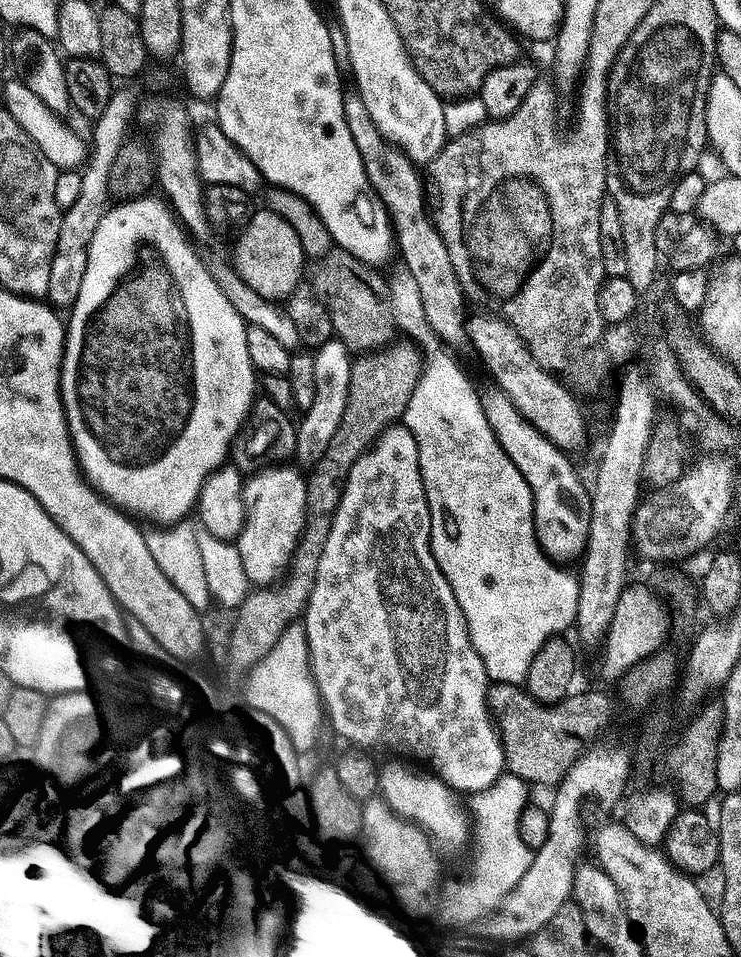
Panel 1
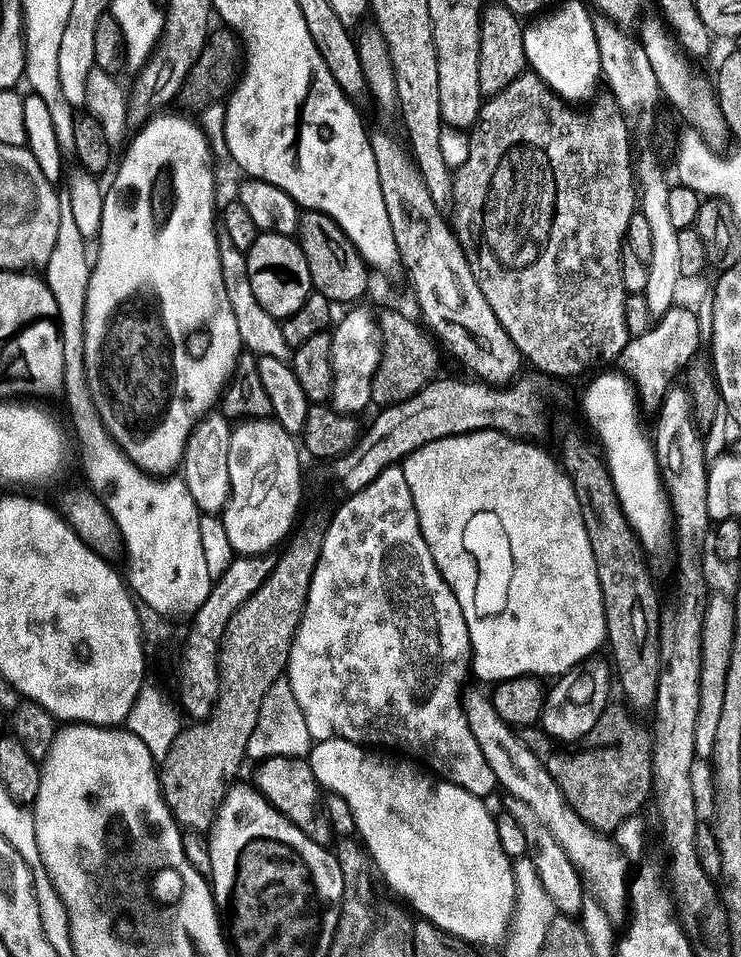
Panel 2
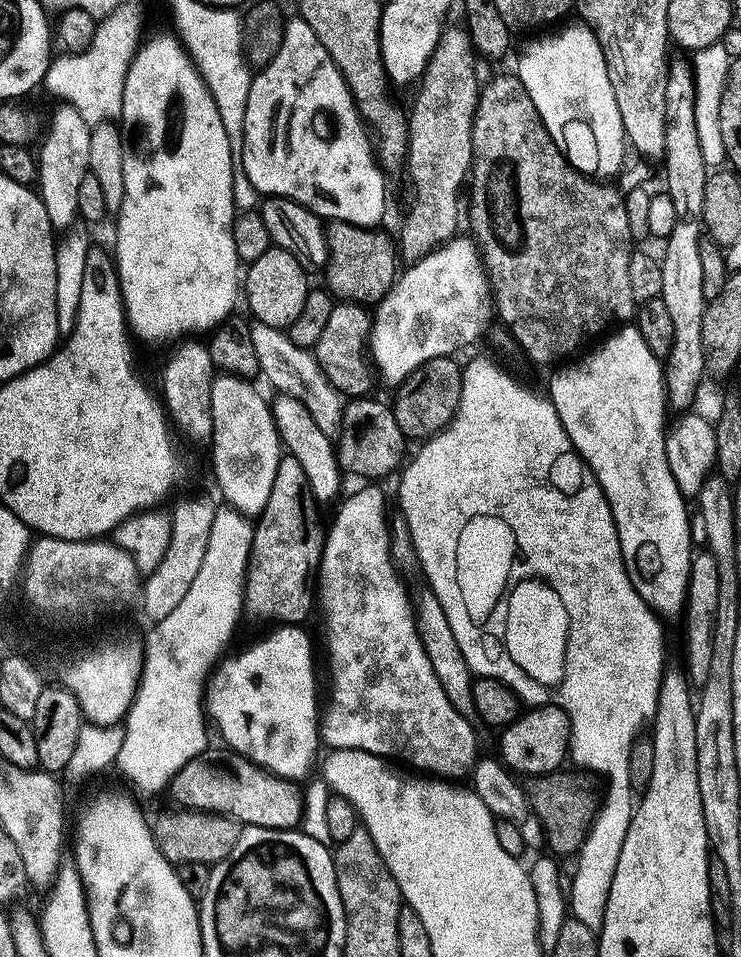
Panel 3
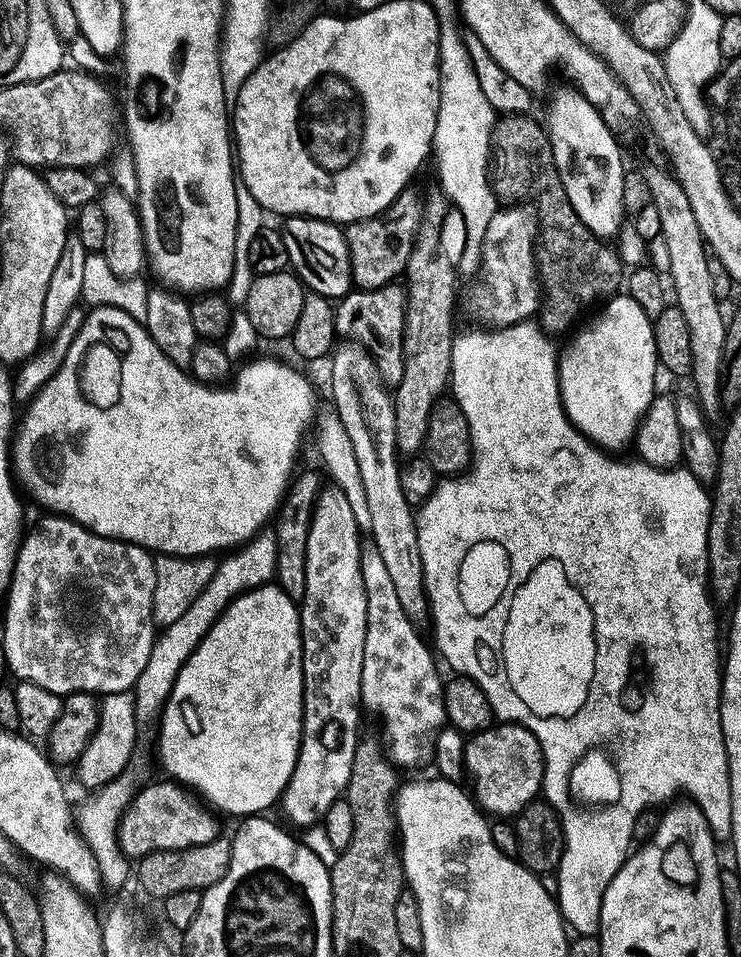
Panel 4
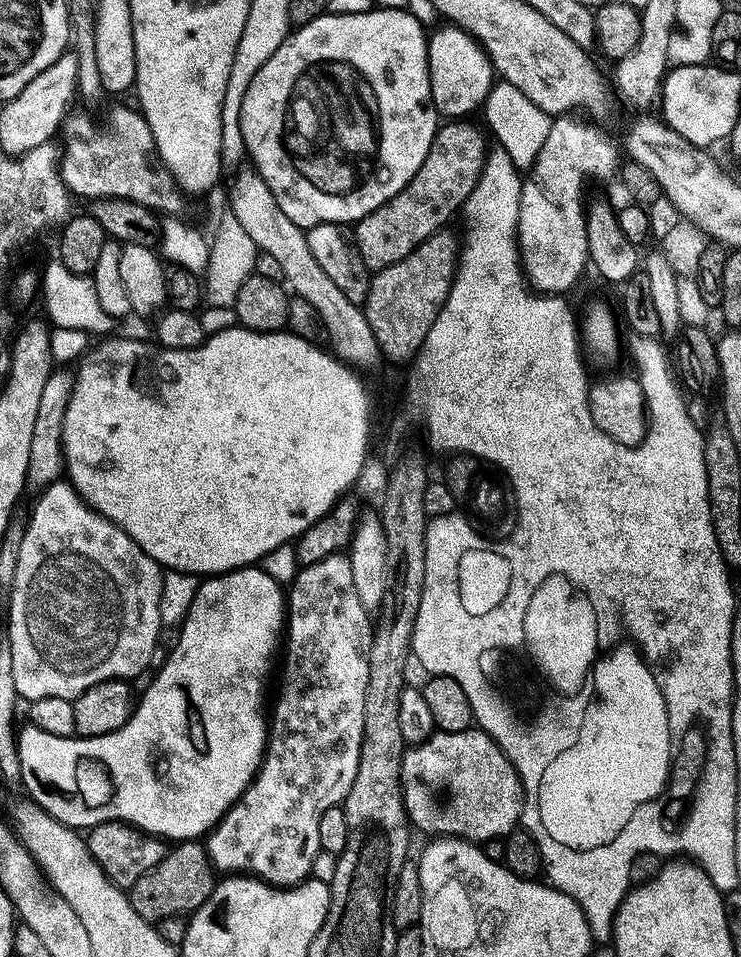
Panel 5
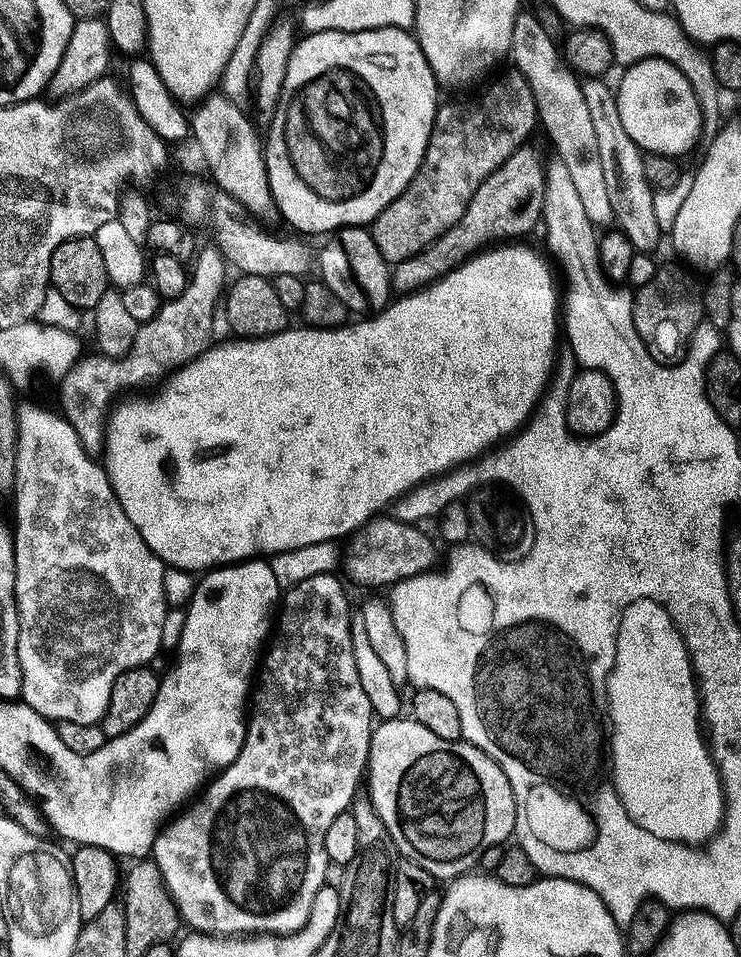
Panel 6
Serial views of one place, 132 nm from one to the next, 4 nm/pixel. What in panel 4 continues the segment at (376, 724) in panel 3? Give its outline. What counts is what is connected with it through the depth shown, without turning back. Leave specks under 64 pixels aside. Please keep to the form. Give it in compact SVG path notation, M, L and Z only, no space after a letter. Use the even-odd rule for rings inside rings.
M375 550L365 551L362 574L368 595L363 707L380 716L384 723L382 740L388 759L400 770L416 768L433 759L436 737L448 724L444 701L446 680L436 669L438 660L433 649L424 645L423 638L416 633L417 625L409 620L406 610L402 610L390 570L386 570L386 562L382 562Z

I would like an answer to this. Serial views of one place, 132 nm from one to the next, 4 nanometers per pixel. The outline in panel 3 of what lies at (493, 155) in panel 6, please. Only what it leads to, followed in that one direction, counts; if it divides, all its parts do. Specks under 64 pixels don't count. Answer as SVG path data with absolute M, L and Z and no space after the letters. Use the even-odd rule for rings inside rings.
M333 220L327 225L328 230L328 276L327 291L337 301L361 306L375 305L387 296L391 288L396 285L398 271L396 272L396 256L398 260L398 244L384 233L384 230L374 228L359 228L353 224L347 224L341 220Z

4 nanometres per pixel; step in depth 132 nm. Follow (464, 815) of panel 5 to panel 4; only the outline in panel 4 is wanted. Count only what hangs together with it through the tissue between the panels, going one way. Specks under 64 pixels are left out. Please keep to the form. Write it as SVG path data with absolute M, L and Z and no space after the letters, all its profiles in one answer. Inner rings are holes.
M497 723L485 732L477 732L467 741L464 756L467 775L472 775L472 784L476 787L474 799L481 809L492 818L515 818L527 808L537 803L544 786L544 755L542 746L530 730L517 724Z

